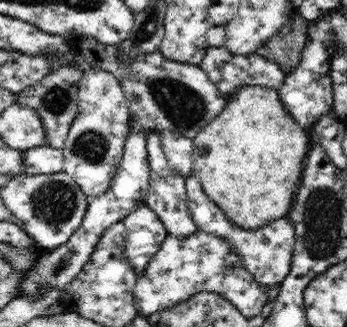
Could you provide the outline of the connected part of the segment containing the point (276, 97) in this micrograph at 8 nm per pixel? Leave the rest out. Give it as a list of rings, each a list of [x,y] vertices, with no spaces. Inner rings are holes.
[[[246,86],[231,94],[224,110],[193,138],[194,172],[204,192],[234,225],[245,230],[264,228],[272,220],[288,217],[294,194],[301,183],[302,168],[310,150],[311,129],[300,127],[294,115],[282,105],[279,90]]]

